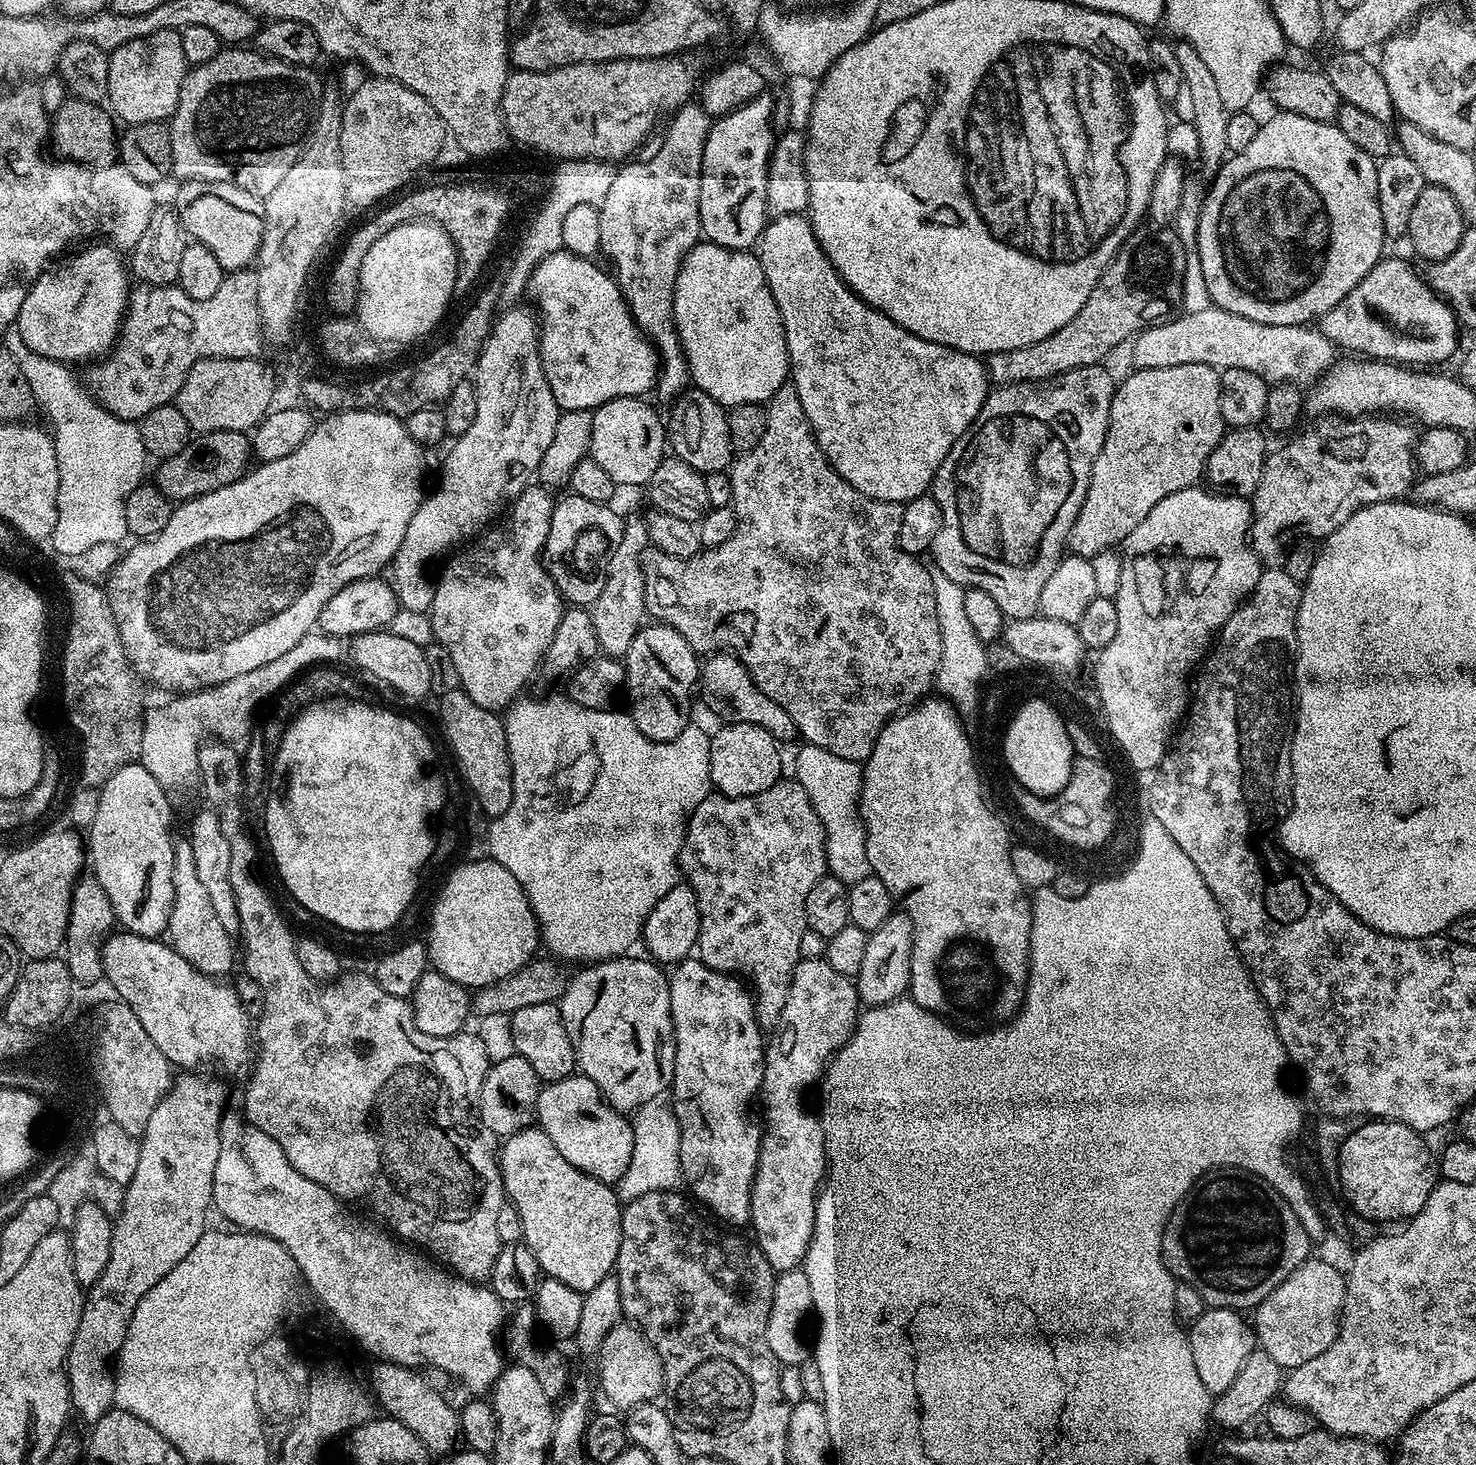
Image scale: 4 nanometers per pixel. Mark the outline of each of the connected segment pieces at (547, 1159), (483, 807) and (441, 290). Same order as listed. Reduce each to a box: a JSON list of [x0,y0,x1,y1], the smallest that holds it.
[[498,1126,622,1293],[438,690,512,818],[354,222,456,344]]

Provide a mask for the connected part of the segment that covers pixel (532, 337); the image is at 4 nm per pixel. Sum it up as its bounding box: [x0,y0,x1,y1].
[391,304,562,613]

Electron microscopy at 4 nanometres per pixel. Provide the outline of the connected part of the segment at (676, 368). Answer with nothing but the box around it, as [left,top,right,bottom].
[598,102,714,402]

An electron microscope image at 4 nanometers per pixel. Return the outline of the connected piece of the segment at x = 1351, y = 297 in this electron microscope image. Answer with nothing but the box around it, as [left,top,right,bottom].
[1318,257,1456,366]

